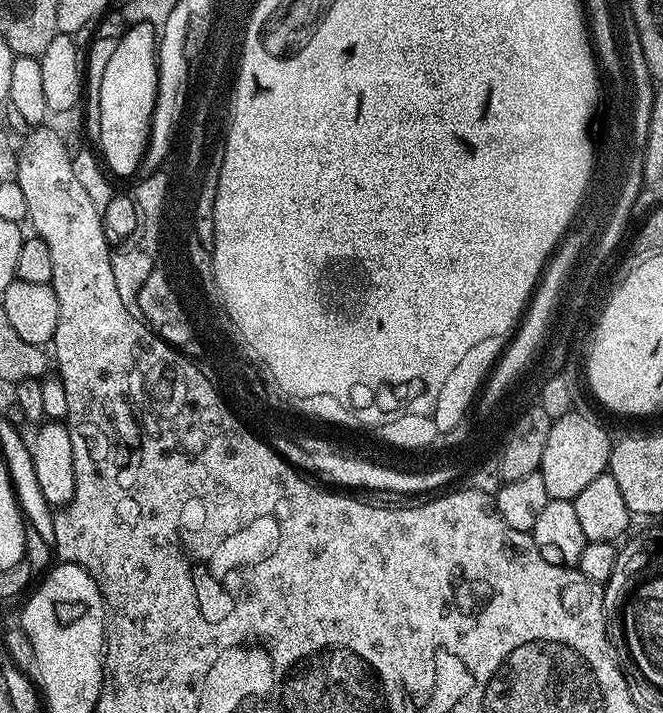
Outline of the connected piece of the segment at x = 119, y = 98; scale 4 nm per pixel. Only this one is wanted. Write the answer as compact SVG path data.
M139 26L121 32L113 43L110 62L102 70L102 79L106 83L102 85L102 142L98 152L113 177L132 176L139 170L150 143L156 87L160 84L158 34Z

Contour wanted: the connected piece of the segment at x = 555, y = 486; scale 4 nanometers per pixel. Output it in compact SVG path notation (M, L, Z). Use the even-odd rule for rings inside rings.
M579 410L555 417L550 426L550 434L546 437L546 451L542 454L539 470L542 474L542 482L546 482L549 497L554 500L575 500L589 482L594 482L594 478L598 478L598 474L608 471L608 459L612 453L613 443L613 437L608 437L607 430L598 421L583 416Z

